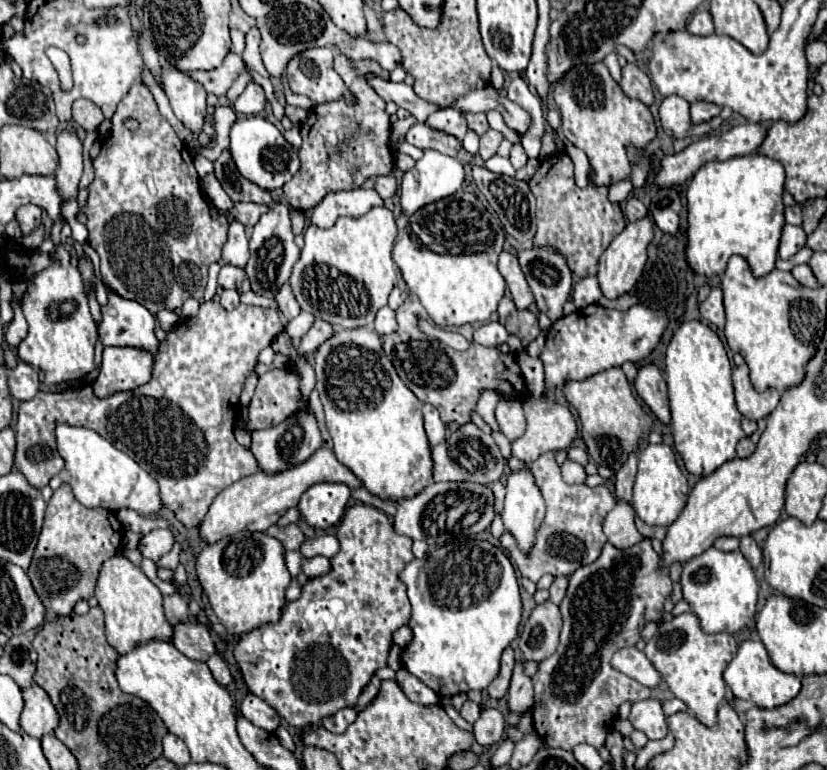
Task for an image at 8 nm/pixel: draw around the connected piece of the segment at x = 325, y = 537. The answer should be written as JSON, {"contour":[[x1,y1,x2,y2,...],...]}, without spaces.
{"contour":[[319,534,315,538,305,540,305,544,301,546,301,554,305,558,313,558,317,554,333,558,339,552,339,540,333,534]]}

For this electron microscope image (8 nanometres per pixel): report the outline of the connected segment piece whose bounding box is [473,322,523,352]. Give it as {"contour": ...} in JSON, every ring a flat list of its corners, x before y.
{"contour":[[487,322,479,330,475,330,473,342,481,344,481,346,501,346,503,342,507,342,513,352,523,350,519,340,515,336,511,336,499,322]]}

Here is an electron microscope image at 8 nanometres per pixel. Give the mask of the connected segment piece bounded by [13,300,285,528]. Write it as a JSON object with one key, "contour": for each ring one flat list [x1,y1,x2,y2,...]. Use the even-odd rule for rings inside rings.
{"contour":[[213,300,203,302,195,318,181,320,177,330,169,332,161,342,161,348,155,356,153,378,145,386,139,386,131,392,115,394,107,400,95,398,91,386,81,386,77,390,65,392,39,390,31,400,21,402,17,420,17,450,13,462,15,470,21,472,29,480,29,484,33,484,33,488,41,490,63,468,63,460,57,454,57,442,53,434,55,424,67,422,71,426,85,426,109,440,121,452,129,454,143,470,147,470,159,484,161,502,185,528,197,528,219,492,259,470,255,456,247,448,237,444,233,436,233,424,239,412,239,394,247,372,253,370,257,354,267,348,271,340,283,332,283,328,285,324,279,310,239,304,229,312]]}

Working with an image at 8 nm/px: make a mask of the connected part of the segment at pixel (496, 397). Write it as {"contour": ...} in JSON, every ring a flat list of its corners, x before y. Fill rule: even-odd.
{"contour":[[484,391,477,402,476,413,491,427,493,431,498,431,494,411,501,398,501,395,495,391]]}

